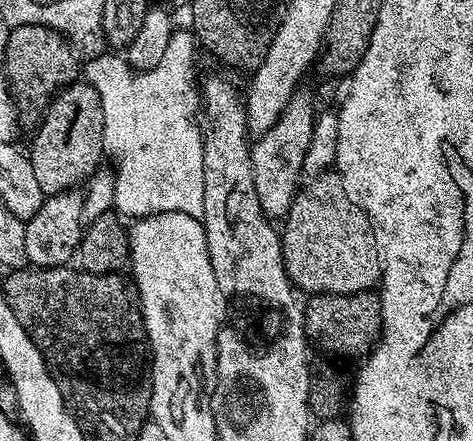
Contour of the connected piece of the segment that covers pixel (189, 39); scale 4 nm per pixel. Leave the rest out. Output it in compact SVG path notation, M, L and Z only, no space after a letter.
M177 28L155 68L133 70L117 52L92 55L82 65L84 81L99 94L103 109L103 146L105 154L115 162L114 207L124 217L138 219L165 211L201 217L205 143L198 122L200 91L194 84L196 50L199 42L192 29Z

